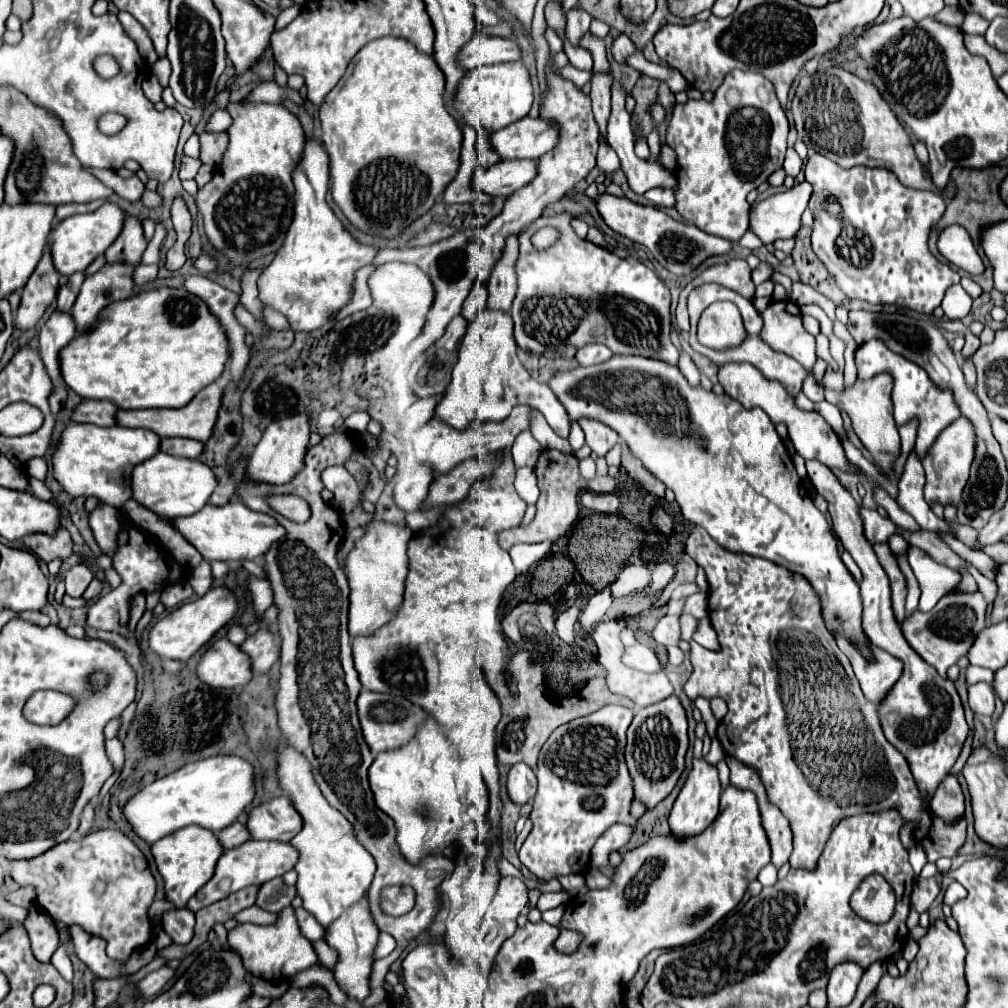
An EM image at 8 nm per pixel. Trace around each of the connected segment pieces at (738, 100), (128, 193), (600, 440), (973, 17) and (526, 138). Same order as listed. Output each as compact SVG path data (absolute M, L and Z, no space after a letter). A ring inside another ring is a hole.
M735 69L733 73L727 73L721 87L715 91L713 101L689 99L685 105L675 105L667 131L667 145L675 149L679 161L675 209L687 223L697 225L705 233L739 241L749 229L749 203L745 197L749 191L765 183L773 171L781 169L787 149L787 133L789 123L775 95L775 87L759 73Z
M91 169L91 173L93 175L97 175L105 185L109 185L111 189L115 189L115 193L117 193L117 197L121 197L121 199L127 199L127 201L131 201L131 203L135 203L135 201L141 201L141 195L143 195L143 191L145 191L145 185L133 175L131 179L123 179L123 177L119 177L115 171L99 171L99 169Z
M581 417L577 423L579 423L581 429L585 431L587 445L589 445L591 451L593 451L595 455L599 455L599 457L603 457L603 455L619 441L619 435L617 435L611 427L603 425L603 423L595 421L595 419Z
M965 13L965 21L961 25L961 29L965 33L977 33L977 35L983 35L989 27L989 21L985 21L981 15L977 13Z
M523 117L491 135L501 159L539 159L559 143L559 123Z

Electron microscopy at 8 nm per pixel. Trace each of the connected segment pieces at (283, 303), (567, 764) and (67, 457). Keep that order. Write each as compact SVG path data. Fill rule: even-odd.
M307 139L303 149L303 163L299 163L299 169L295 169L295 191L297 191L297 205L295 205L295 221L291 223L291 229L287 231L287 241L283 243L283 251L279 251L273 259L273 263L261 273L257 285L259 285L259 299L263 305L283 313L291 325L293 331L317 331L323 325L335 321L335 315L351 301L353 289L355 289L355 273L357 269L371 265L377 257L377 249L359 243L345 225L335 217L331 207L325 201L327 189L329 189L329 155L323 151L323 147L317 141Z
M605 705L599 711L573 719L561 727L557 727L539 753L537 779L539 789L533 799L531 821L533 829L525 839L519 859L521 863L535 873L539 879L553 879L573 873L587 873L591 865L591 847L599 839L603 831L607 831L613 823L637 823L637 817L631 815L631 803L635 799L633 777L625 763L625 745L627 745L627 729L633 721L635 713L623 705Z
M71 423L63 431L59 449L53 455L53 475L65 487L67 493L75 497L95 495L103 503L121 509L131 499L129 479L131 479L133 467L157 455L159 443L161 443L161 437L149 429Z

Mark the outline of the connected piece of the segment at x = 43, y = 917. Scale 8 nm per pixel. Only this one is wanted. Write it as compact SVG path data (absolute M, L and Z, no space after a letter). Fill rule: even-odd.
M33 905L27 913L23 927L29 933L35 959L41 963L49 963L51 955L59 947L59 929L53 917L47 915L39 905Z

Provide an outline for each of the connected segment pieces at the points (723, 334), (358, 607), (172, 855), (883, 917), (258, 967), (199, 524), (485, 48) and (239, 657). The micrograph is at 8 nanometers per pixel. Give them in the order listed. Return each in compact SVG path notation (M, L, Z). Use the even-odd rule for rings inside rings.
M730 301L715 302L703 311L697 331L701 345L715 351L727 351L745 341L745 337L747 333L739 309Z
M373 521L367 525L367 533L355 543L355 549L347 557L347 579L351 587L349 595L349 633L351 637L369 637L387 621L391 621L403 603L403 583L407 575L407 543L413 531L409 527L397 527L395 523Z
M189 825L179 829L151 845L157 869L165 881L165 895L175 907L187 907L187 901L213 877L215 865L223 855L223 847L215 833L201 825Z
M869 875L851 895L851 909L869 923L887 923L895 913L895 893L883 877Z
M285 907L279 913L279 919L271 925L255 925L255 923L239 923L237 927L233 927L227 935L227 941L231 947L239 949L239 953L243 953L243 959L247 961L247 969L251 969L251 973L255 977L267 979L267 981L275 981L277 979L291 979L293 975L297 975L299 971L319 963L317 953L313 951L313 945L309 939L305 939L297 927L297 919L295 919L295 911L293 907Z
M229 501L223 507L205 505L199 513L189 517L177 517L173 525L191 541L191 545L203 555L205 561L247 561L265 555L275 543L283 541L287 531L267 513L247 509L239 501Z
M475 35L471 39L461 55L461 65L469 71L481 65L495 65L495 63L507 63L507 61L521 61L521 49L515 41L495 35Z
M219 639L201 657L197 675L207 685L233 689L247 685L255 673L251 657L239 645L229 639Z

